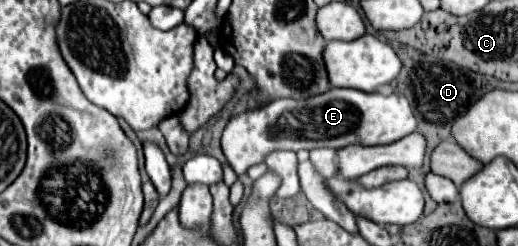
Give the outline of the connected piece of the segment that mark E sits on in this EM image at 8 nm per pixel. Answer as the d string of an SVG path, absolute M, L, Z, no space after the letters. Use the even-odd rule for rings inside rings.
M330 88L326 94L308 100L282 98L230 118L222 134L222 150L235 173L244 176L251 166L262 162L272 150L284 148L298 152L300 148L344 148L350 144L378 146L392 144L414 130L416 118L404 96L384 96L378 92L368 94L354 88Z

